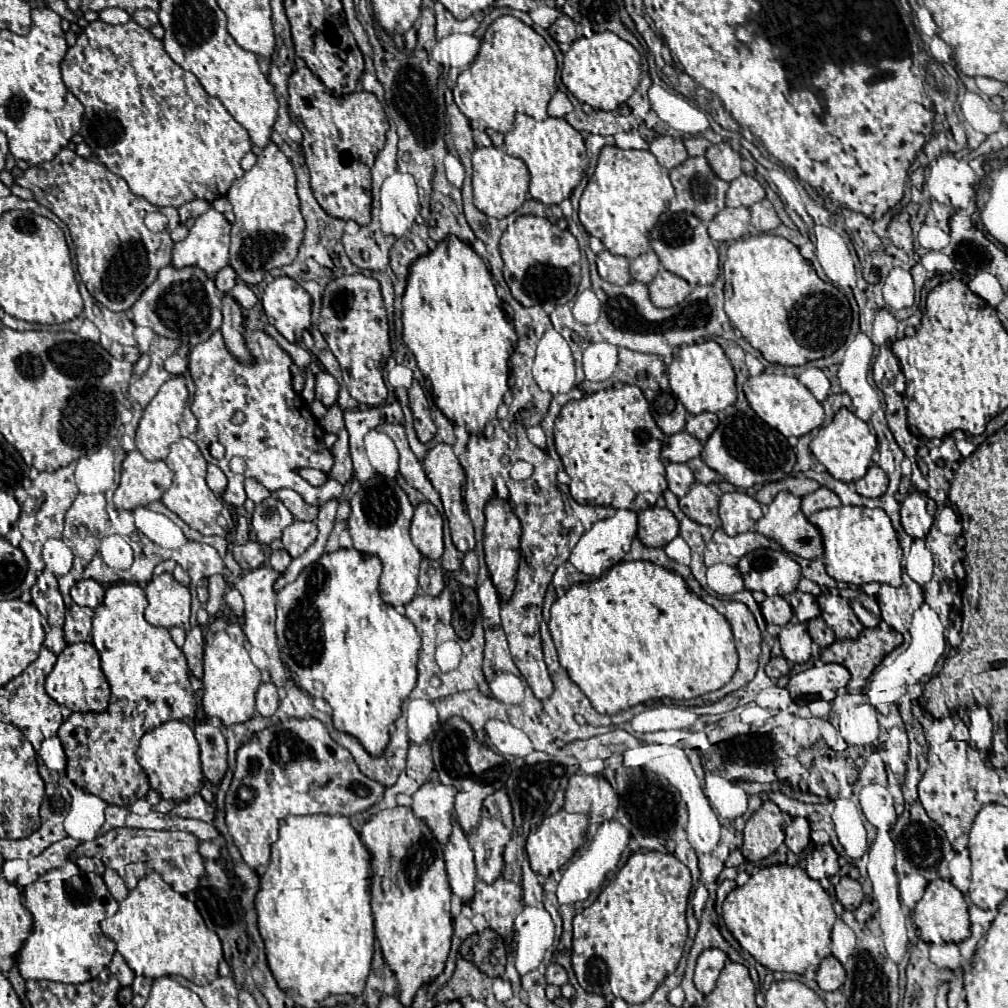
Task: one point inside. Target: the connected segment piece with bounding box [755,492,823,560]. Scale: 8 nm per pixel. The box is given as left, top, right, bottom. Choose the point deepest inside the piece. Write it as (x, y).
(784, 522)

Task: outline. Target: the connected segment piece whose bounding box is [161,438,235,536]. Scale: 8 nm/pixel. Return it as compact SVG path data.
M181 438L177 440L175 444L171 444L171 452L165 460L165 464L175 472L173 476L173 484L171 488L163 494L163 504L175 512L185 524L189 524L193 530L201 532L203 536L213 536L213 534L219 534L219 536L227 536L233 528L235 528L235 522L231 518L231 512L229 508L223 504L223 500L219 500L207 486L205 482L205 468L207 468L207 462L203 458L203 454L199 452L197 444L189 438Z

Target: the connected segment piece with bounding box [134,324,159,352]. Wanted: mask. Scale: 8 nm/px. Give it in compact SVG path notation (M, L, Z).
M136 324L135 326L134 337L138 348L141 352L148 352L152 340L159 336L159 334L155 334L155 330L149 328L149 326L137 326Z

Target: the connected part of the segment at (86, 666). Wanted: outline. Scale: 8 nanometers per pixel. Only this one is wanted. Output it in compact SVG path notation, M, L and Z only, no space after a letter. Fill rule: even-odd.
M91 642L67 644L57 656L53 672L47 676L45 690L55 702L67 706L71 712L105 712L109 704L109 684L103 676L95 646Z

